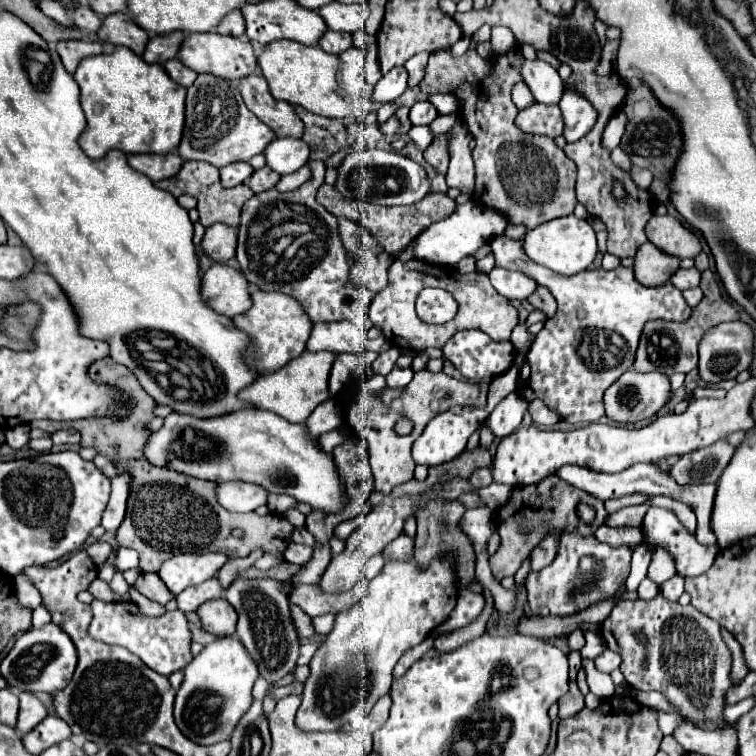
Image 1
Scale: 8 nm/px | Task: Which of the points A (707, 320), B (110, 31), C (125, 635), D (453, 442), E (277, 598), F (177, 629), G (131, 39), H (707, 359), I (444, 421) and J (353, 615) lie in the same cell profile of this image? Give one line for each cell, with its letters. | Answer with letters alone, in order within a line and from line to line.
A
B G
C F
D I
E
H
J

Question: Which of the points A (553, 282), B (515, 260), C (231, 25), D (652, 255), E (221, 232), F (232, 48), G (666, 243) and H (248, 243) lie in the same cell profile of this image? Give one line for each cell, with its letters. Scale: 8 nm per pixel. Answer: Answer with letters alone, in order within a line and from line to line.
A B
C
D
E
F
G
H

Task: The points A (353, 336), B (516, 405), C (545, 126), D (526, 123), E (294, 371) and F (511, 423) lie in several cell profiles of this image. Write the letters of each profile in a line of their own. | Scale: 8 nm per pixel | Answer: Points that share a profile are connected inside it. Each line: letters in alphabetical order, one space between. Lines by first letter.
A
B F
C D
E

